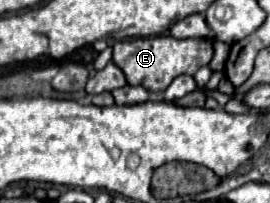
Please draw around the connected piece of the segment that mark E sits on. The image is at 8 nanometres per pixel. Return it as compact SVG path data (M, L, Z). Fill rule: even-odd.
M149 36L149 38L131 38L115 42L113 46L113 62L125 72L129 86L143 86L149 92L165 92L167 86L173 82L173 78L181 74L195 74L201 66L207 66L213 60L215 54L215 38L189 38L189 40L177 40L173 36Z

